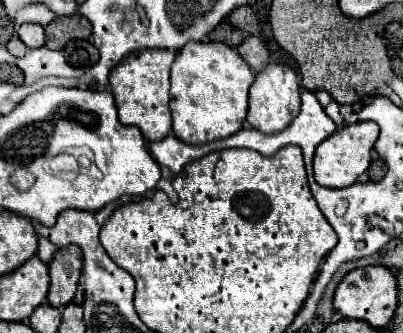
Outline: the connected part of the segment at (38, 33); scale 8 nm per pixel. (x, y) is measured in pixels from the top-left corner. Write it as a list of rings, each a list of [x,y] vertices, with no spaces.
[[[39,24],[17,26],[17,36],[25,42],[27,48],[39,48],[45,42],[45,32],[43,32],[43,26],[39,26]]]

